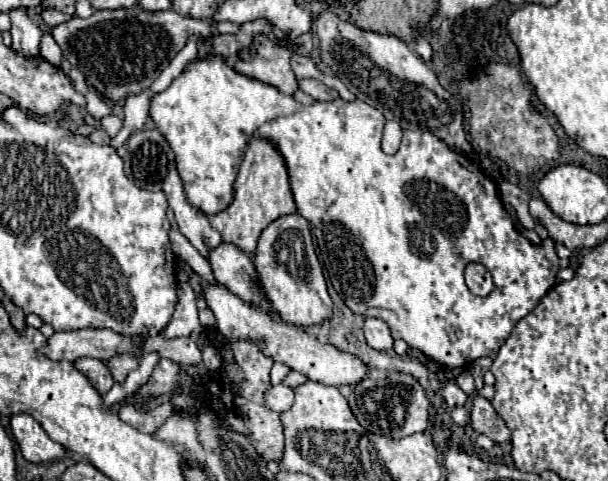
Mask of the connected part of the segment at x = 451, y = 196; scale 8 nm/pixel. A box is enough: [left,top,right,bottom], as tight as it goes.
[149,56,559,370]

